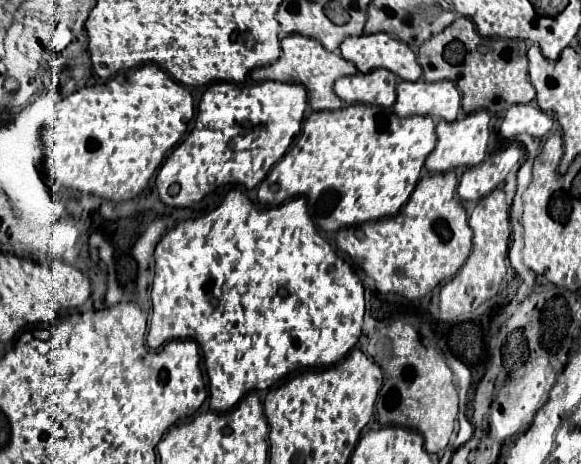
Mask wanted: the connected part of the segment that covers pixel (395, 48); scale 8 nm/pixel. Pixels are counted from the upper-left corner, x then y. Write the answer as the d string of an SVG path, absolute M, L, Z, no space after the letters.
M385 32L363 34L357 38L345 38L339 46L341 56L357 66L359 72L369 74L371 70L385 68L397 74L401 80L417 82L421 78L421 66L417 56L405 46L397 42L393 36Z

